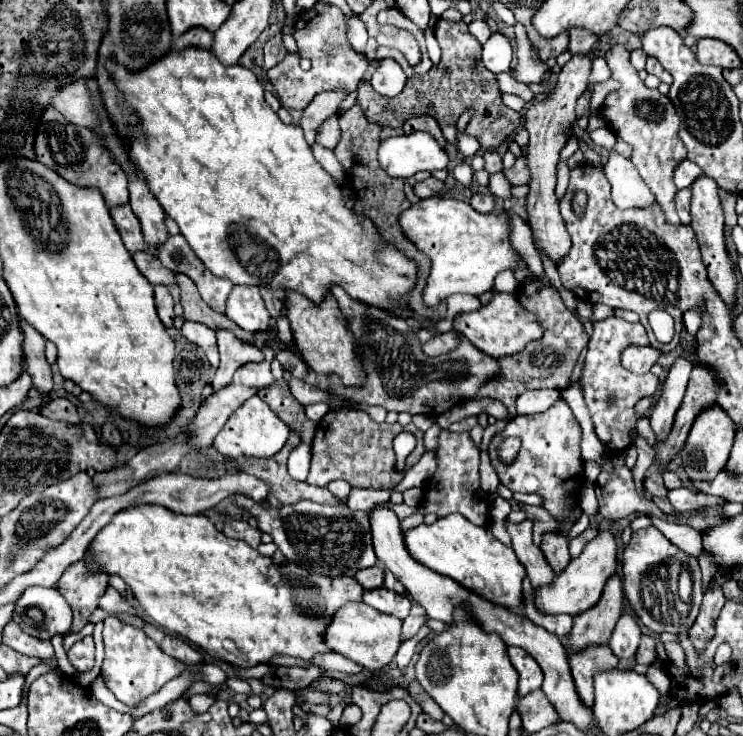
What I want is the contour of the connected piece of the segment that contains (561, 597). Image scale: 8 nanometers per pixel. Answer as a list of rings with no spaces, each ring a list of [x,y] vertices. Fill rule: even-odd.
[[[597,527],[597,537],[585,545],[585,549],[581,551],[581,555],[577,559],[571,559],[567,569],[555,577],[553,585],[541,587],[539,591],[535,591],[535,607],[543,615],[559,615],[559,613],[579,615],[579,613],[591,609],[593,605],[597,605],[597,601],[603,593],[603,587],[605,587],[607,579],[613,577],[613,573],[617,573],[615,537],[609,529]]]

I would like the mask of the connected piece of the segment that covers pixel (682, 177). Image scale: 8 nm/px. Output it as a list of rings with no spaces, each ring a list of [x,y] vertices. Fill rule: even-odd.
[[[681,161],[675,169],[675,185],[677,189],[687,189],[693,185],[693,181],[701,179],[705,173],[701,171],[701,167],[697,167],[693,161]]]

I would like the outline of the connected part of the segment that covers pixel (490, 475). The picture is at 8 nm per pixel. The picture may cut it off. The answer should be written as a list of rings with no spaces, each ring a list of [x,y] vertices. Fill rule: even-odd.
[[[481,453],[479,473],[481,473],[481,489],[487,491],[487,493],[495,493],[495,489],[499,485],[499,479],[497,479],[497,473],[493,471],[493,465],[491,465],[487,453]]]

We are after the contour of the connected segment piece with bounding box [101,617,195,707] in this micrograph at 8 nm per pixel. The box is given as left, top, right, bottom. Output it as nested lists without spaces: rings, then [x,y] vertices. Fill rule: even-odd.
[[[117,617],[105,619],[103,645],[105,645],[105,659],[101,665],[101,677],[105,677],[105,685],[113,691],[113,695],[129,707],[137,705],[147,695],[159,691],[163,683],[175,679],[183,671],[195,671],[195,667],[187,667],[185,663],[165,655],[159,649],[159,645],[143,633],[143,629],[123,623]]]

